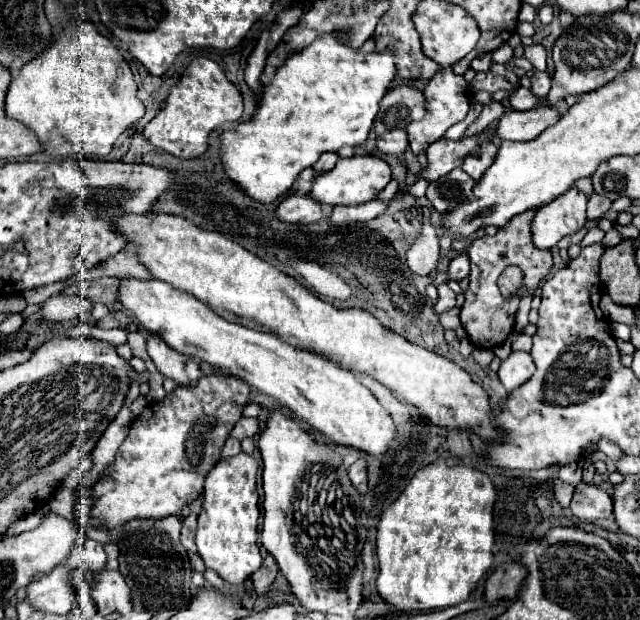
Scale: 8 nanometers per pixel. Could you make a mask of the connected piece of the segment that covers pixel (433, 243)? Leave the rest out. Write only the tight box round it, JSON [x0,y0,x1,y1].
[406,207,440,274]

